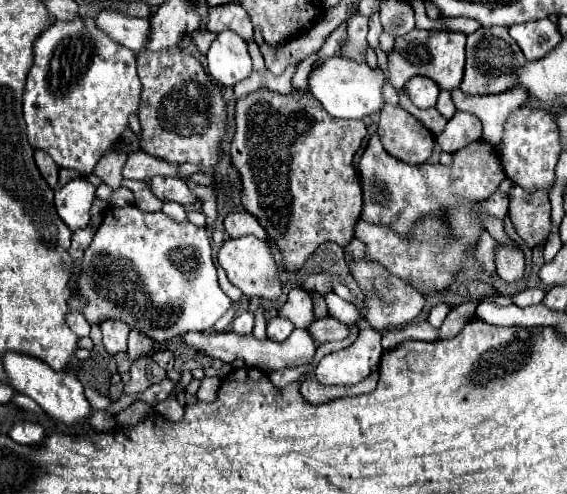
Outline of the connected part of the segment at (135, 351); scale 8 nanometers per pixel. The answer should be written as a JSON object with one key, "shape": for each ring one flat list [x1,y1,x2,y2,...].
{"shape":[[133,327,131,333,129,333,129,349,127,349,129,359,135,361,135,359,139,359,141,355,149,353,149,351,153,349,153,343,155,343,155,341,147,339,147,335,143,335,141,331,135,331,135,327]]}

